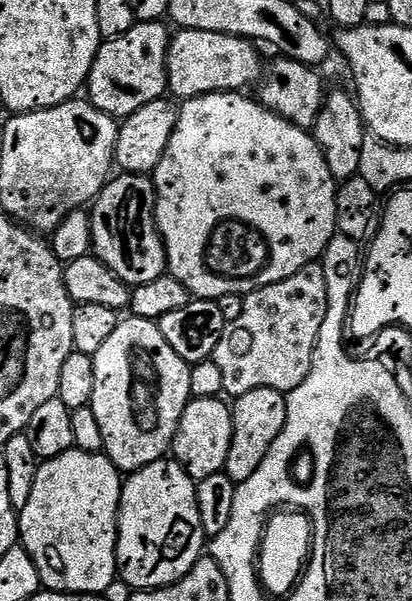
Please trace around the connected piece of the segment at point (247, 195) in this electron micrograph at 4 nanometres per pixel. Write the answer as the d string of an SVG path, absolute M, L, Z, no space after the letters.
M226 92L184 99L177 112L175 132L171 132L171 141L167 143L167 152L163 152L163 160L159 160L151 175L157 193L157 227L165 242L167 272L172 278L179 280L179 284L188 288L190 295L197 300L216 300L228 294L244 296L267 284L279 284L279 280L295 276L299 268L318 261L337 233L335 200L338 183L331 176L331 168L327 168L327 160L316 138L308 129L291 124L286 118L280 118L275 112L262 106L260 101L252 97L244 98L245 96L241 92Z

